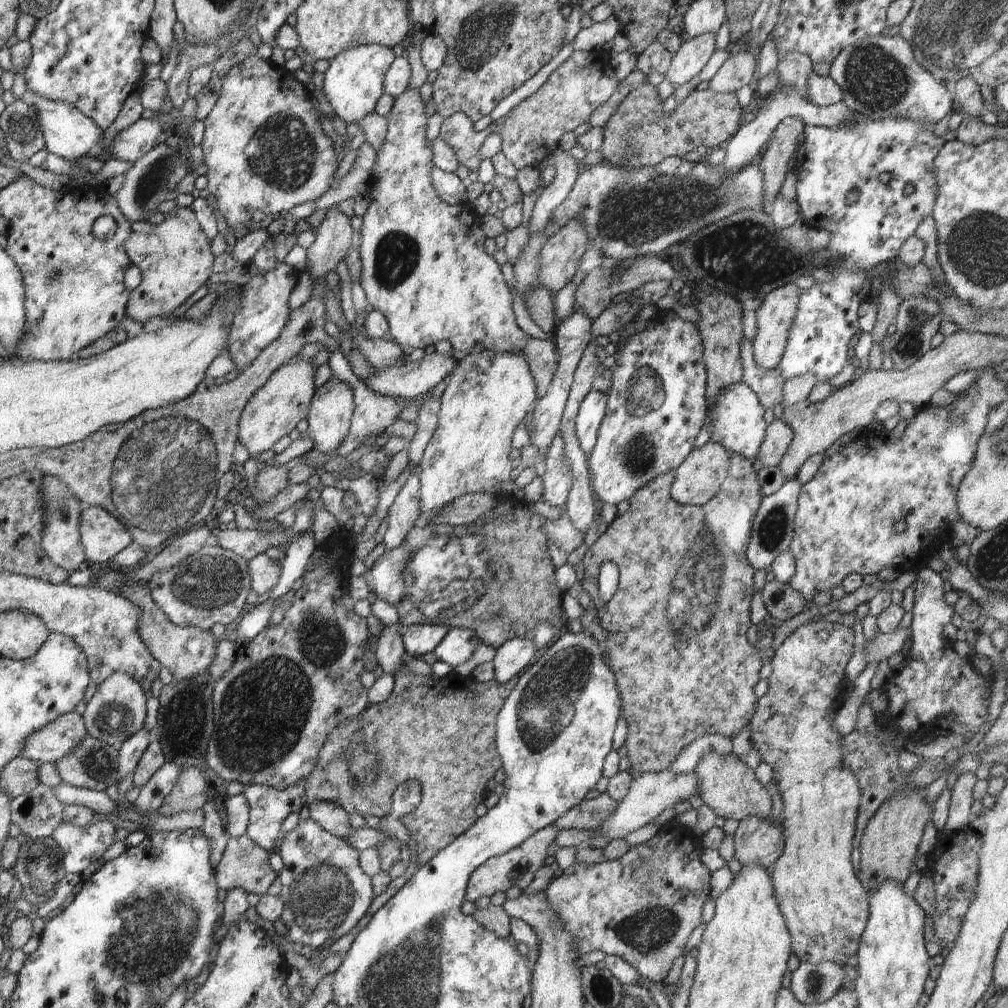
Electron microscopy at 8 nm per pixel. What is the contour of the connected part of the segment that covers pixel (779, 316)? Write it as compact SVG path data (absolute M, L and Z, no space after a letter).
M788 284L771 290L764 296L760 308L755 310L758 328L756 328L756 336L752 340L753 356L756 364L764 370L778 368L779 362L784 356L788 336L790 336L790 328L792 328L792 322L794 322L794 316L796 316L798 310L798 298L800 298L800 292L802 292L798 286L797 289L792 288L793 285Z

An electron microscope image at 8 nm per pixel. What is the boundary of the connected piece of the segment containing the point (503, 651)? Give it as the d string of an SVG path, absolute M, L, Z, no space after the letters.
M531 635L526 638L510 639L496 649L493 658L495 675L498 684L506 684L511 678L518 677L532 662L538 648L532 642Z

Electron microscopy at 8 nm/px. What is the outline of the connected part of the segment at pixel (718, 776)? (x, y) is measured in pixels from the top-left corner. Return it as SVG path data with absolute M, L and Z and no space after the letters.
M718 752L704 754L696 766L696 778L698 778L698 794L704 805L708 806L716 816L744 820L749 816L768 819L771 817L772 798L768 790L762 785L751 769L742 762L734 753L730 756L722 756Z

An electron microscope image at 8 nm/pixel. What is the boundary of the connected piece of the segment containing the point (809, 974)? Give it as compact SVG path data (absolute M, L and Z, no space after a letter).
M828 961L822 964L800 963L800 966L795 971L792 971L791 986L789 989L796 997L796 1000L802 1002L802 1004L822 1004L844 987L846 978L847 972L835 962Z

